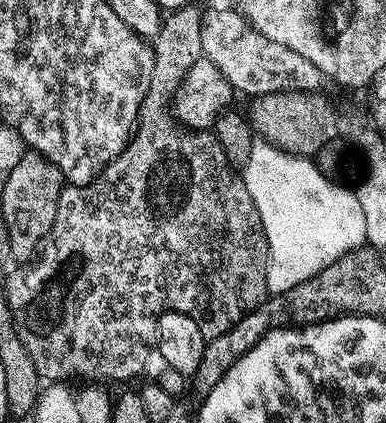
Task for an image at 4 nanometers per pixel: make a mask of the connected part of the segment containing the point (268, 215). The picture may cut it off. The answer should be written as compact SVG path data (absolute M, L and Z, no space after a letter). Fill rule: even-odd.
M255 142L247 164L241 168L241 179L257 206L267 236L268 293L293 290L346 252L368 243L365 215L356 193L334 184L336 181L325 175L314 159L288 152L277 154L271 144Z

